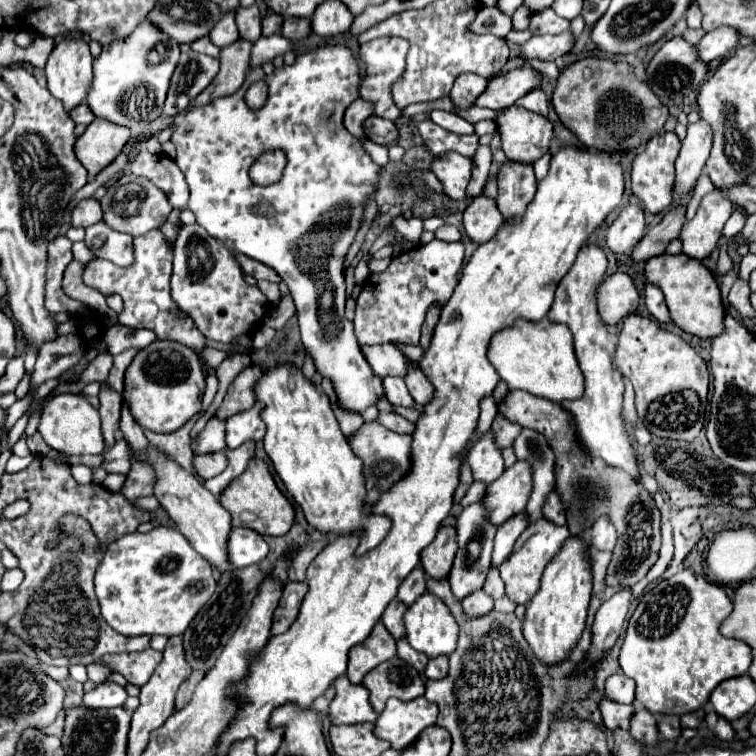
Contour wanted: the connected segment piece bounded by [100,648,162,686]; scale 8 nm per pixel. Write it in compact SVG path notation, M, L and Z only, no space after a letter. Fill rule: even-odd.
M146 648L144 652L136 654L116 654L116 656L102 656L100 662L106 664L112 672L122 674L130 684L144 686L152 676L154 668L160 664L162 652Z

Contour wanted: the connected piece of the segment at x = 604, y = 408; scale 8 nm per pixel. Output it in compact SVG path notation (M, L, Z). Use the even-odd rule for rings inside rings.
M586 244L570 268L570 272L560 280L556 288L556 298L552 304L552 310L548 312L548 318L558 324L566 324L574 336L574 350L578 364L584 372L584 396L578 400L566 400L562 406L572 412L578 438L582 446L588 450L588 454L602 458L606 464L624 468L634 478L640 478L638 464L636 464L636 452L632 448L632 438L624 428L622 422L622 392L624 382L622 374L614 364L614 352L616 342L612 334L608 332L606 324L600 320L596 310L596 292L600 284L606 280L608 260L600 246Z

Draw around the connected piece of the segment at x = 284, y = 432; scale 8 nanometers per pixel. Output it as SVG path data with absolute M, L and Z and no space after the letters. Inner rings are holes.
M290 362L266 368L262 378L254 384L254 394L256 402L264 404L260 416L266 424L266 454L292 498L302 506L308 524L334 534L348 534L364 528L356 554L360 556L376 548L388 534L390 520L364 510L362 460L350 450L328 396Z

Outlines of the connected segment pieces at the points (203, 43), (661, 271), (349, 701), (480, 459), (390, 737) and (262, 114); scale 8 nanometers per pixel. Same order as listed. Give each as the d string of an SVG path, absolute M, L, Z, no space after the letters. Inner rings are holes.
M202 36L200 40L194 40L194 42L190 44L190 48L196 50L196 52L202 52L202 54L210 54L210 56L214 56L214 58L220 56L220 48L216 48L216 46L210 42L208 36Z
M684 254L656 256L646 264L646 278L664 292L672 322L684 332L712 340L712 336L718 336L718 332L724 330L724 306L718 282L714 274L710 274L710 270L698 260L692 260Z
M340 676L334 682L336 696L330 702L330 720L338 724L360 724L376 722L378 714L368 702L368 690L362 684L352 684L348 676Z
M492 430L478 438L478 442L470 448L468 460L472 468L474 480L482 480L484 484L492 484L504 472L502 448L496 448L496 440L492 440Z
M424 696L408 702L390 698L376 722L374 732L378 738L388 740L392 748L404 750L418 738L424 728L436 724L436 716L436 704L428 702Z
M346 44L318 46L298 54L292 66L282 64L270 78L264 76L262 68L250 68L238 92L220 96L204 106L192 106L178 118L170 138L176 146L176 164L190 186L188 208L194 212L196 222L234 252L260 260L278 272L294 298L306 352L314 356L316 370L334 382L342 406L354 412L376 404L378 396L384 394L382 378L376 376L364 360L352 322L344 318L344 260L360 230L366 202L376 194L382 170L366 154L362 142L344 128L344 112L360 98L358 90L362 78L364 74L360 72L356 54ZM256 80L266 80L270 92L264 108L250 110L244 102L244 92ZM268 150L282 150L288 162L278 182L258 186L250 180L248 170Z

